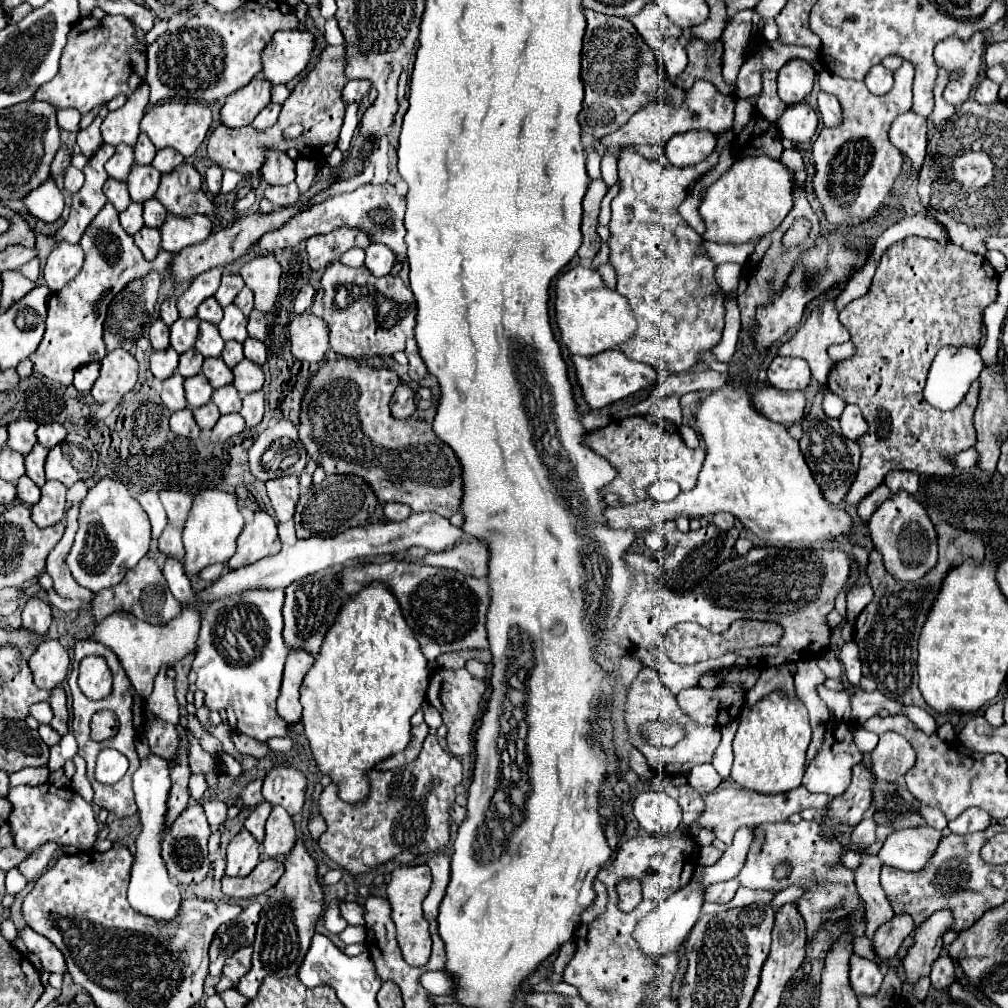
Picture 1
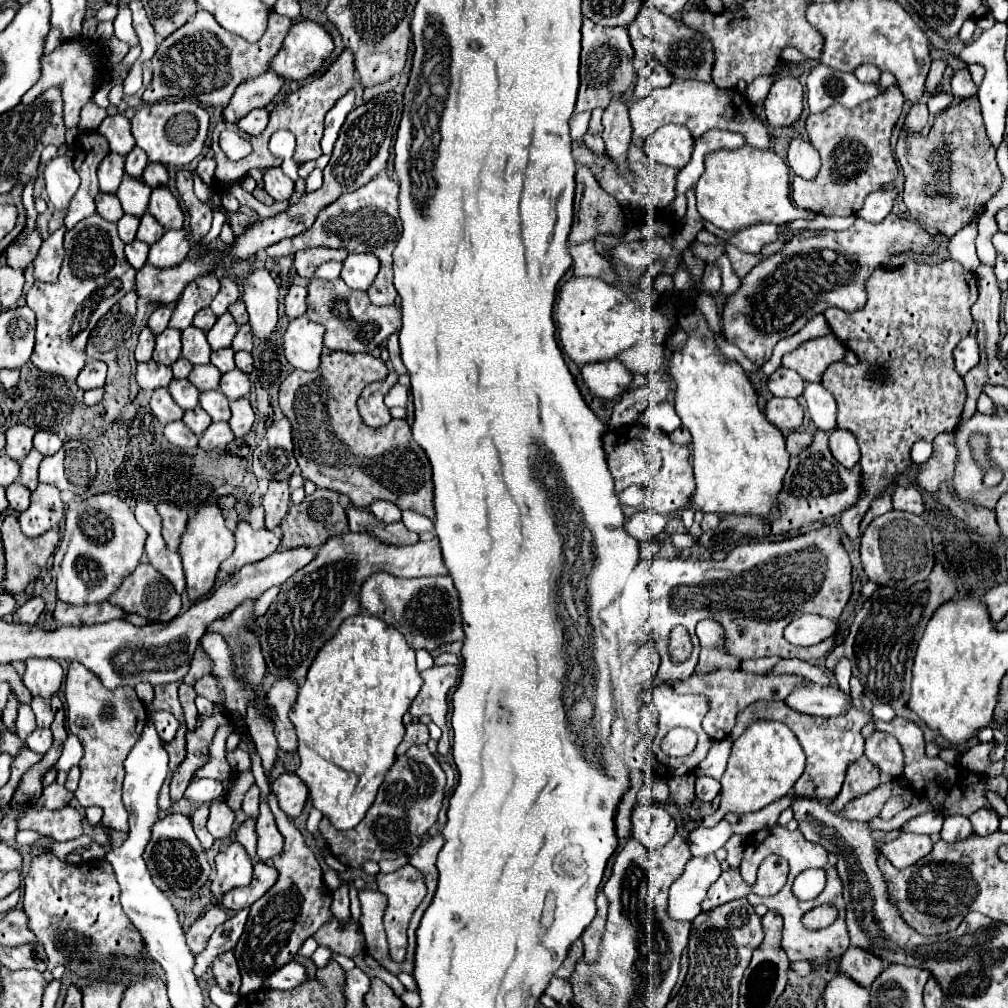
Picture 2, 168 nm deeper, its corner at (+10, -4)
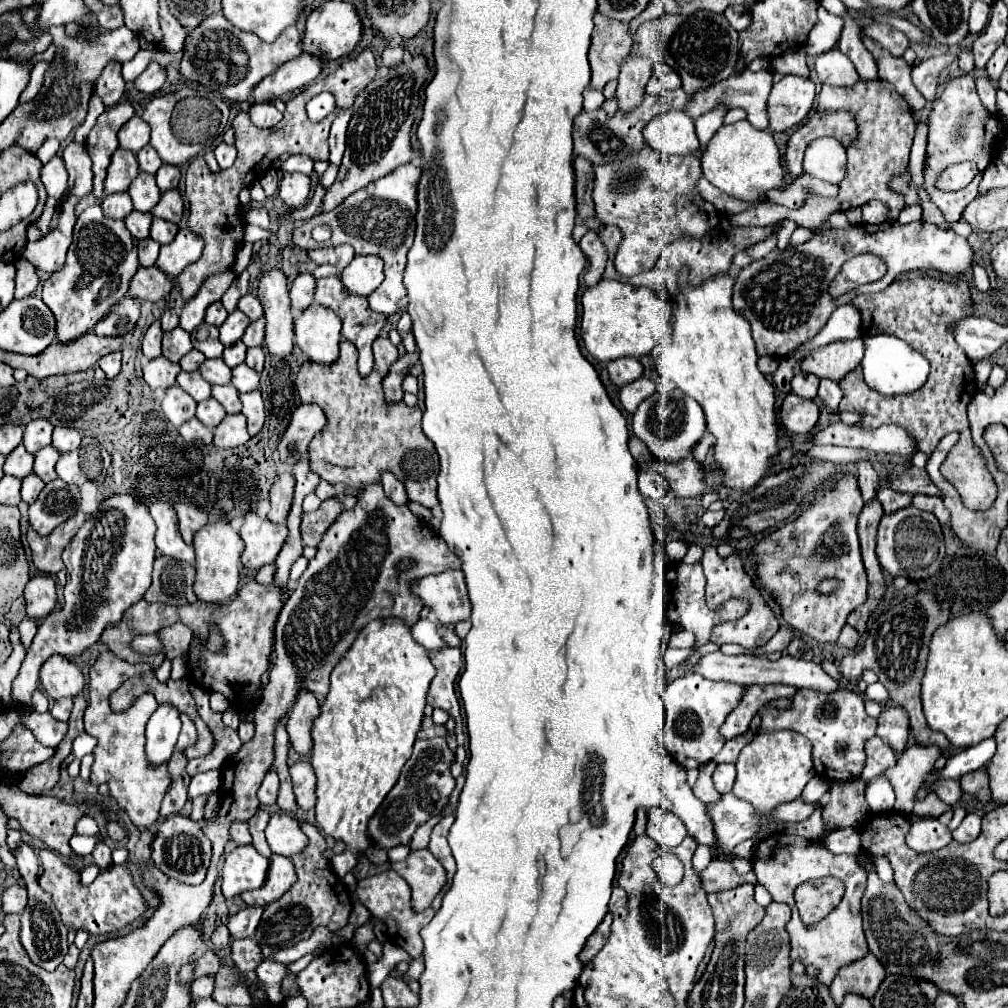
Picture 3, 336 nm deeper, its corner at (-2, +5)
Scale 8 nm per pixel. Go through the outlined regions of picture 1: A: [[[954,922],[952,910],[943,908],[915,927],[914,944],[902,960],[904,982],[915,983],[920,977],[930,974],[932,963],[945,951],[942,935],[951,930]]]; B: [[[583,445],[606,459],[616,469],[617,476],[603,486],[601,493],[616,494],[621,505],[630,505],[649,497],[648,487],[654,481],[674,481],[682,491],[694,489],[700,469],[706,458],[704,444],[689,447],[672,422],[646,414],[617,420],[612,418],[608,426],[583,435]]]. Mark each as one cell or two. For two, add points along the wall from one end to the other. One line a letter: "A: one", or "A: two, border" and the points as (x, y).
A: one
B: one

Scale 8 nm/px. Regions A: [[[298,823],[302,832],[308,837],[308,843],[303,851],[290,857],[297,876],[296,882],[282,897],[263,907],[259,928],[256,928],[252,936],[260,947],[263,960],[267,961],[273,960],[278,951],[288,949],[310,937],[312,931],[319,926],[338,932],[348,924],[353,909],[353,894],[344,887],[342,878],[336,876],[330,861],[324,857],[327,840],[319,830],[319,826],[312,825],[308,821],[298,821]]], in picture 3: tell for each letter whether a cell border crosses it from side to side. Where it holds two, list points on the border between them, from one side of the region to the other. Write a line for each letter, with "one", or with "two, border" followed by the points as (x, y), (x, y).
A: one

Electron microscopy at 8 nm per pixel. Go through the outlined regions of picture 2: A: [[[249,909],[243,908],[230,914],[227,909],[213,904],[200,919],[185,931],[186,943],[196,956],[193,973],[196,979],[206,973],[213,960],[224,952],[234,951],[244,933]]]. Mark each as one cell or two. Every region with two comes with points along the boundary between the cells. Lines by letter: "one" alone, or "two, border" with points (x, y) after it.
A: two, border (230, 914), (212, 932), (205, 948), (199, 953)

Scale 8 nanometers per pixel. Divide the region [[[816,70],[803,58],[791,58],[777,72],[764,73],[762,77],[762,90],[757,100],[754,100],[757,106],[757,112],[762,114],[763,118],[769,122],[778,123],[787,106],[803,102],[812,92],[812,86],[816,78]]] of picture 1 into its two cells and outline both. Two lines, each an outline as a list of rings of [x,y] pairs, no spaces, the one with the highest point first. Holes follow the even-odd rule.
[[[791,58],[777,73],[777,93],[782,102],[791,106],[803,102],[812,92],[816,70],[803,58]]]
[[[777,72],[764,73],[762,90],[757,100],[754,100],[757,112],[769,122],[778,123],[786,110],[787,104],[782,102],[777,93]]]

